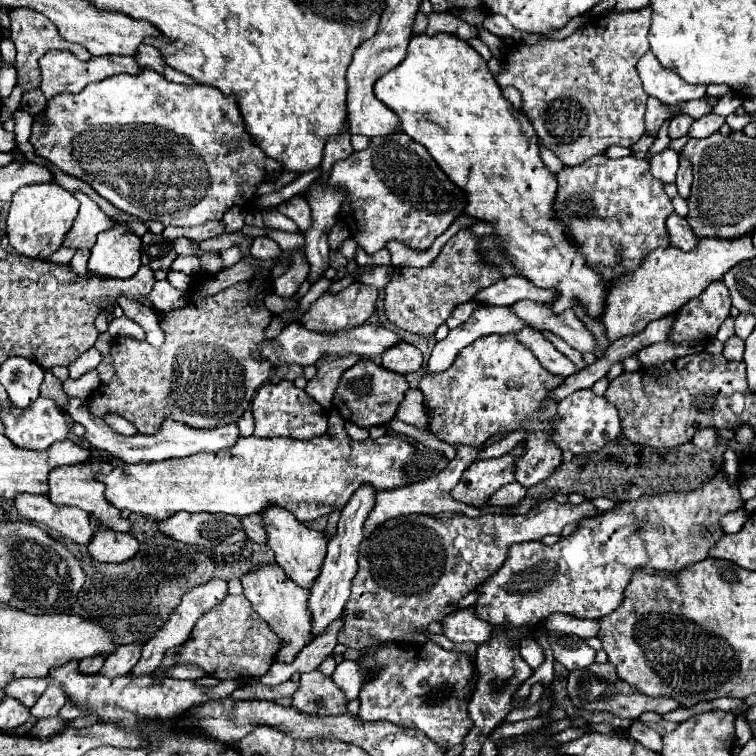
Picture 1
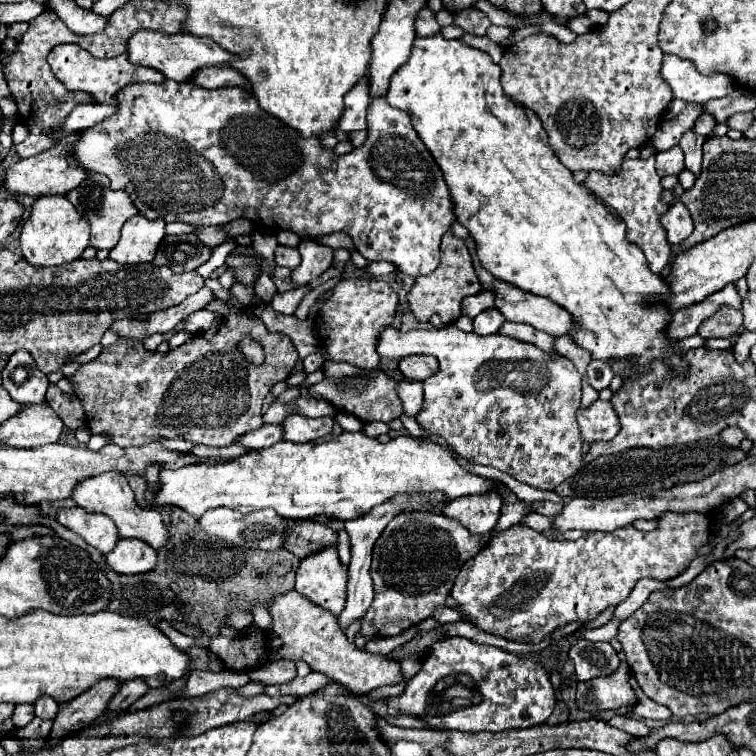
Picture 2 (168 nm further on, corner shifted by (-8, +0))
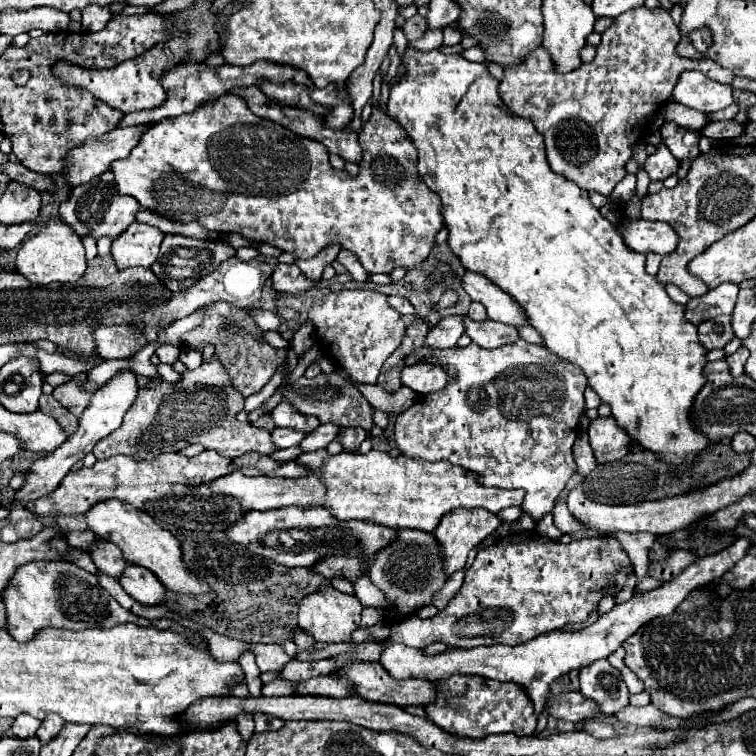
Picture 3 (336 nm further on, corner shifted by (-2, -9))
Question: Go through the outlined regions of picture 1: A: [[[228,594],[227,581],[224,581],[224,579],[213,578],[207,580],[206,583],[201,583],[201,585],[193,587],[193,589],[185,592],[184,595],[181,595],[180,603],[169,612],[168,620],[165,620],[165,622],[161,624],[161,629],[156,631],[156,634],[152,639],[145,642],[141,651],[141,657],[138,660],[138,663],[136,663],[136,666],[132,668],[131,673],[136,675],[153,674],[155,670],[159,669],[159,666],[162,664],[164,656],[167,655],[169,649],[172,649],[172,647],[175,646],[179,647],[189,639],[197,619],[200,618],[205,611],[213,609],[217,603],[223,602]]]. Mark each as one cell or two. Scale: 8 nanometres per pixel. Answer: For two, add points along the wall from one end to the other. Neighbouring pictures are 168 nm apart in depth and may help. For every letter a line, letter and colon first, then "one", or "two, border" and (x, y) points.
A: one

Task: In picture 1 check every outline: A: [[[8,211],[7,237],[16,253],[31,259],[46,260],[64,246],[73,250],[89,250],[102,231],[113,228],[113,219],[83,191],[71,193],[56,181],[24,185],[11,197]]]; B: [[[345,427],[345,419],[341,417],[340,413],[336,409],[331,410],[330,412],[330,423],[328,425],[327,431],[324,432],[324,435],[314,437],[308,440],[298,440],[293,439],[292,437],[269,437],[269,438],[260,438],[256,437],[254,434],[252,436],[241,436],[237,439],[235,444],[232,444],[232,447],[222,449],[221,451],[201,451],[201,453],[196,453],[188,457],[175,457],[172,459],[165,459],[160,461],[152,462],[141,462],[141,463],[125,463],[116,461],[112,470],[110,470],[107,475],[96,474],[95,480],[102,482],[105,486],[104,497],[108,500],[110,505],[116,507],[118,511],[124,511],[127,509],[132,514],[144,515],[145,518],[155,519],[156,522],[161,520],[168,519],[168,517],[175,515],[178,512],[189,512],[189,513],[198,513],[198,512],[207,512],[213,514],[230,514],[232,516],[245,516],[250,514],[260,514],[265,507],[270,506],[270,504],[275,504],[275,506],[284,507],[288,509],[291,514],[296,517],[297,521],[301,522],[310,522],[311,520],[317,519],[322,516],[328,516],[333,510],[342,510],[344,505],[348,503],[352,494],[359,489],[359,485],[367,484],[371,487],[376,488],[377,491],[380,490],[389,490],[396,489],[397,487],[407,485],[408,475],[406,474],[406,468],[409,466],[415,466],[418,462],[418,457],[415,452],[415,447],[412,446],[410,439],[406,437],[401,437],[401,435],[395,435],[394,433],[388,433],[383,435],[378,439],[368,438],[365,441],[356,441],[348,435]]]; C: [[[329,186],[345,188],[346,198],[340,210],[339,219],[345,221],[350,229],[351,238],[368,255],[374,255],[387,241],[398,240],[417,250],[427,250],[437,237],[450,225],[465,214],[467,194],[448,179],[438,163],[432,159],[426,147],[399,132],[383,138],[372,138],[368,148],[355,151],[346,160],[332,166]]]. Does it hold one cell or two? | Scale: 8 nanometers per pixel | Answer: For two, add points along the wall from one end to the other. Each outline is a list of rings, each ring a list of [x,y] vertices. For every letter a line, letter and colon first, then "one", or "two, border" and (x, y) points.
A: two, border (73, 193), (73, 196), (78, 201), (78, 209), (71, 226), (63, 236), (62, 245)
B: one
C: one

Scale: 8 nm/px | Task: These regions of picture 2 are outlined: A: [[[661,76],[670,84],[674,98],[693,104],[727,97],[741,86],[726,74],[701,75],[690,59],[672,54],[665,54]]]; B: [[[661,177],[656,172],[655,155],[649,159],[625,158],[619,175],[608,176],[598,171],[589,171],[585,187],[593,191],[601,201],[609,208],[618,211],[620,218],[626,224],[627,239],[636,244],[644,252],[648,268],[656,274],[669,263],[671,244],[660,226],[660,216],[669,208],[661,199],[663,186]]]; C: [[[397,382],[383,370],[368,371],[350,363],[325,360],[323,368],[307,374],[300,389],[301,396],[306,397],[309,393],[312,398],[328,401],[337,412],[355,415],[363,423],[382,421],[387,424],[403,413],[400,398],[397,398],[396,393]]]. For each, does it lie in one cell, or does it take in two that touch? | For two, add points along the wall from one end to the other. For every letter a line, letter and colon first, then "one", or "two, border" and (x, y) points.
A: one
B: one
C: two, border (323, 368), (323, 377), (318, 382), (312, 384), (308, 388), (308, 392)

